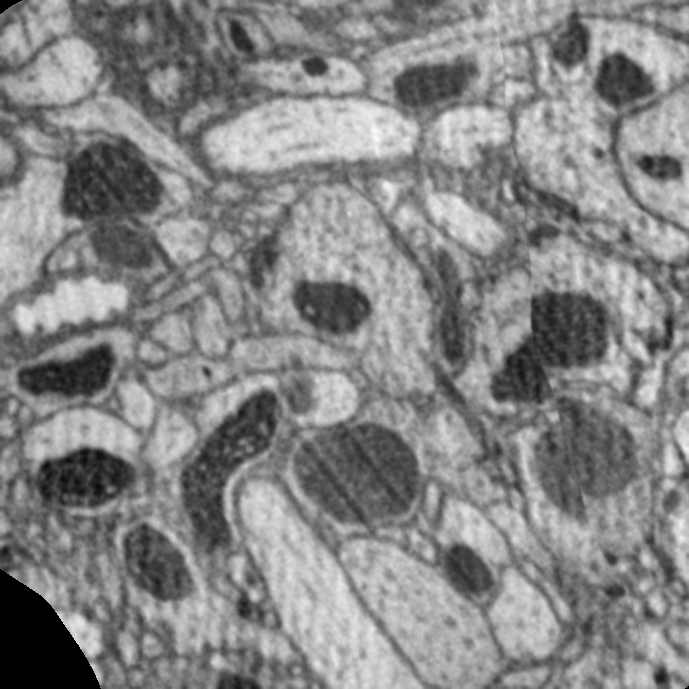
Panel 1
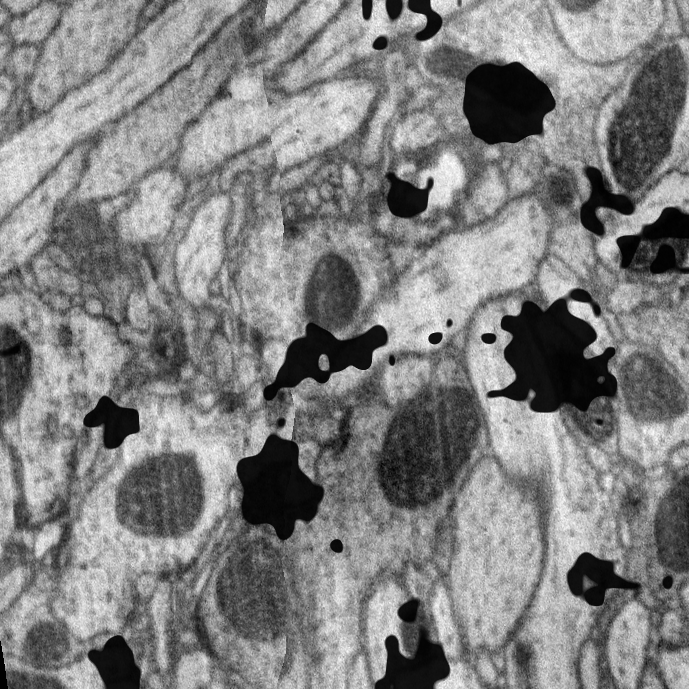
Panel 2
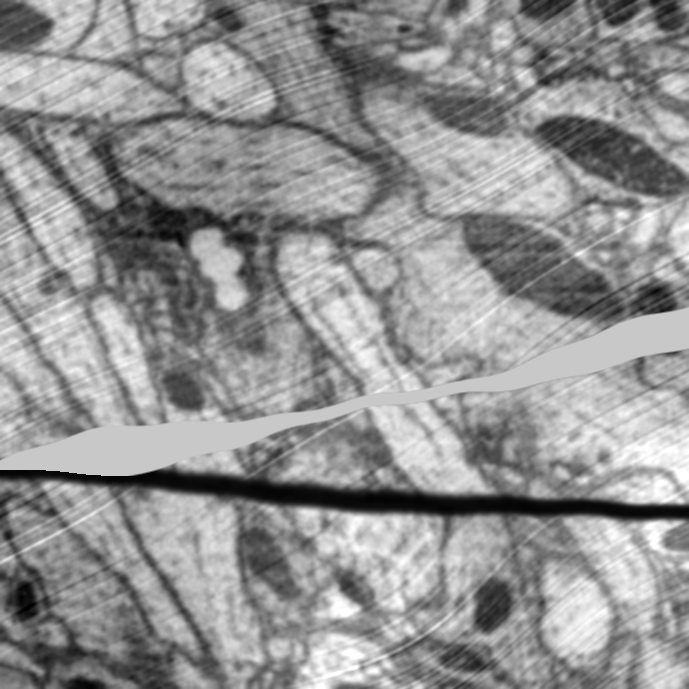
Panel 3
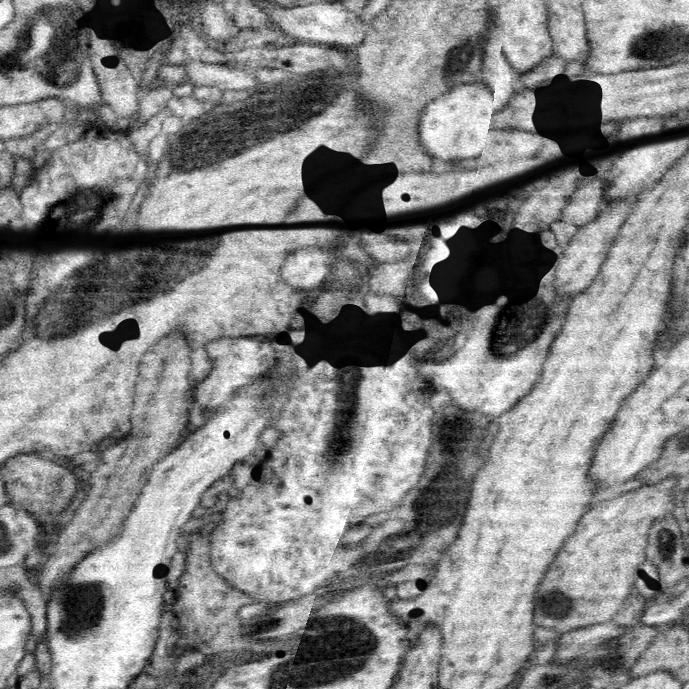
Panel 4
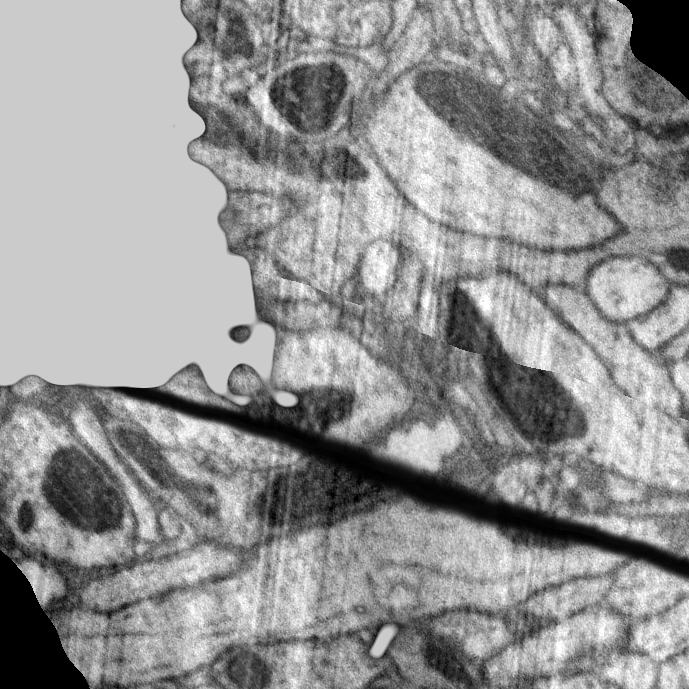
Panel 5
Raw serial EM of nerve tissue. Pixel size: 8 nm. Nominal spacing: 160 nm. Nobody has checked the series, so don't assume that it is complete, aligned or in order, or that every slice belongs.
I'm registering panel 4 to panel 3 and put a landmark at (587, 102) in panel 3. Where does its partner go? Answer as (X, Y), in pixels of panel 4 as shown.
(95, 163)

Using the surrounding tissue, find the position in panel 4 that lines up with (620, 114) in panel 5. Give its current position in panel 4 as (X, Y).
(319, 0)

